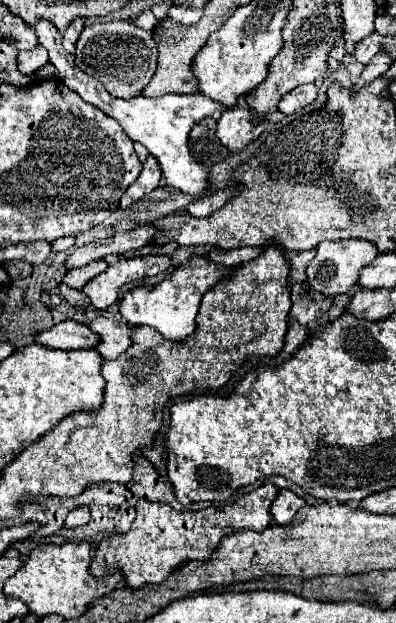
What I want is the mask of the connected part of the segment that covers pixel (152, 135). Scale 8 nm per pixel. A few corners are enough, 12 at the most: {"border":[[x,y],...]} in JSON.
{"border":[[46,19],[34,27],[58,79],[158,159],[170,187],[210,191],[188,131],[224,107],[192,95],[116,99],[80,71]]}

